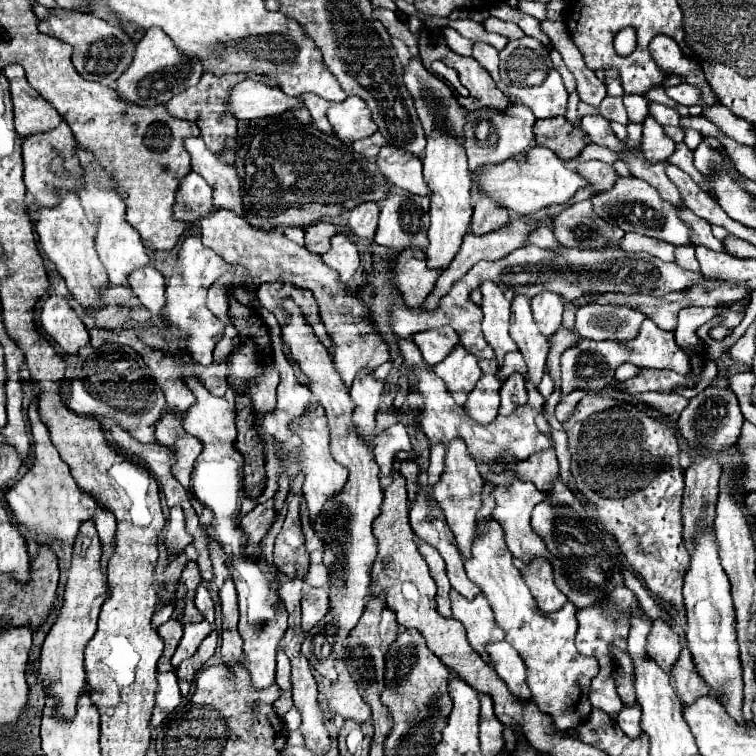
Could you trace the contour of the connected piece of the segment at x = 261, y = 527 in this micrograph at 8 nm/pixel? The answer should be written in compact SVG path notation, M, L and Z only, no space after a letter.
M268 500L266 504L258 504L252 512L240 516L240 528L246 532L248 544L258 546L264 540L270 524L274 522L274 516L276 512L272 506L272 500Z

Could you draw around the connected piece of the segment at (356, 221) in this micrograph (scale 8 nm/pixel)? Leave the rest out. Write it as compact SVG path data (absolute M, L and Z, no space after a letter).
M376 202L358 204L354 210L350 210L348 226L360 238L374 238L378 226L378 204Z

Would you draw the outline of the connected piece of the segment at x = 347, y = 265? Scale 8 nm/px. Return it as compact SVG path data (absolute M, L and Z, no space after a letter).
M336 234L332 238L332 248L326 254L322 254L322 262L328 268L334 268L338 272L340 280L346 284L352 278L352 274L356 272L360 258L358 258L356 246L344 234Z

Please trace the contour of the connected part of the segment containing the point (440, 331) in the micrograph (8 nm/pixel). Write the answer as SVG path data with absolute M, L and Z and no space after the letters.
M442 326L442 328L434 328L434 330L416 332L412 336L412 340L420 348L424 362L434 366L434 364L442 362L442 358L458 344L458 334L450 326Z

